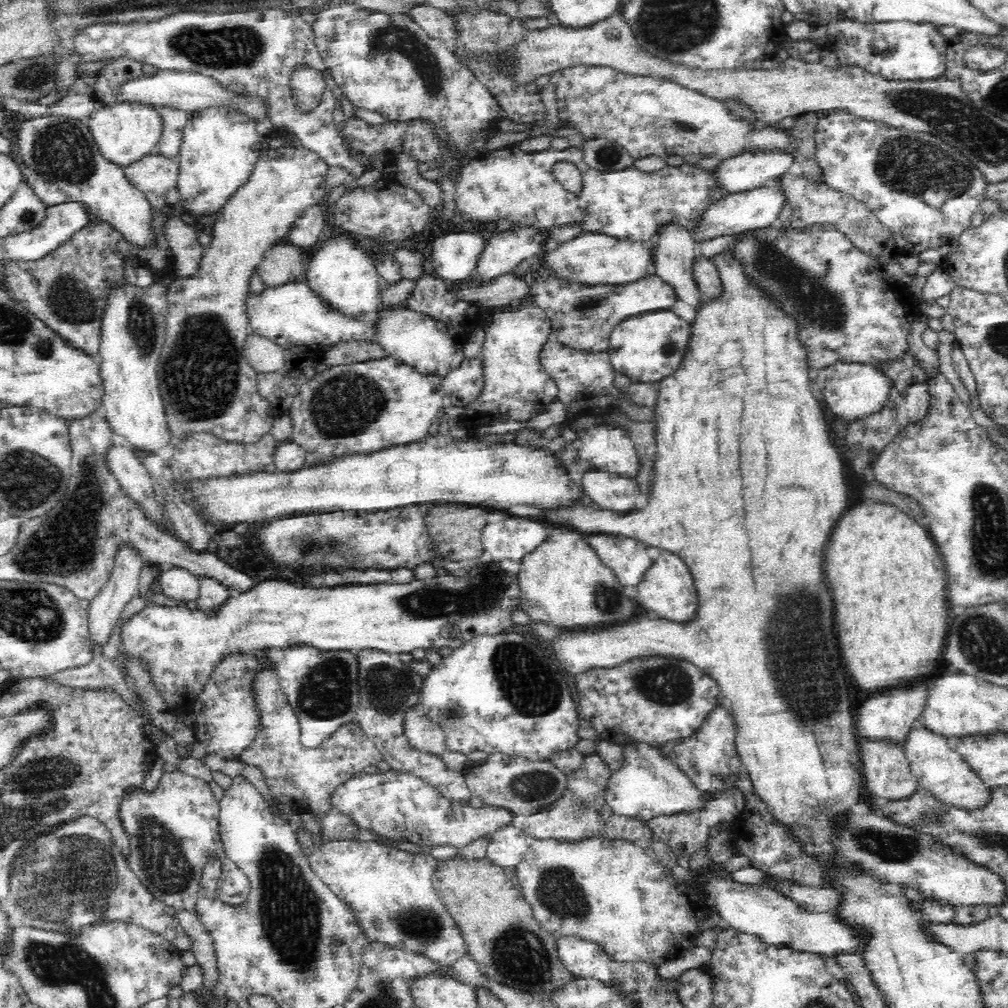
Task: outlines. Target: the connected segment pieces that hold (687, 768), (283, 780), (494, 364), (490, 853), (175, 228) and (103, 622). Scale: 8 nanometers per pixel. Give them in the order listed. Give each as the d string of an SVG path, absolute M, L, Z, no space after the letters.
M725 701L720 702L705 716L698 731L689 738L666 742L662 750L692 779L701 790L716 792L736 784L736 772L741 765L741 758L736 748L737 724L730 706Z
M264 670L256 678L258 709L262 711L262 730L240 754L239 760L262 770L264 782L273 796L294 809L305 810L320 817L334 812L332 793L345 780L364 773L368 766L376 766L383 754L370 741L363 728L354 720L339 726L317 748L302 745L302 730L298 715L276 676L275 670Z
M528 298L512 300L508 304L502 304L492 309L488 326L485 330L486 338L483 343L481 357L485 364L485 387L482 394L465 408L466 412L456 419L450 419L449 424L463 421L469 426L482 425L489 419L514 419L522 421L534 417L537 413L547 408L547 405L557 396L559 388L555 380L544 370L539 363L539 354L543 344L552 337L550 319L546 316L544 309L535 305Z
M510 823L495 830L491 834L492 840L486 848L486 858L498 867L517 867L524 860L529 847L528 836L522 828L517 828Z
M174 218L166 229L176 261L176 276L184 279L194 278L202 271L202 258L205 254L205 248L196 242L196 230L188 227L180 218Z
M122 547L117 554L117 561L115 567L112 569L109 579L106 584L100 588L98 594L89 600L87 607L89 632L88 639L90 644L96 646L106 646L113 635L113 630L121 618L123 608L126 606L128 600L132 598L134 592L139 590L139 576L142 570L142 564L145 560L130 547Z

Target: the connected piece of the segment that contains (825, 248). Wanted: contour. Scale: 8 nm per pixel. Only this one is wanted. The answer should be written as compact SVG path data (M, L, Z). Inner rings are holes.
M815 223L806 227L792 228L771 225L756 228L753 232L734 233L734 240L728 244L726 253L746 275L748 283L762 291L770 301L774 301L784 317L798 324L798 340L806 351L832 350L838 355L838 360L846 364L862 363L876 364L893 363L913 356L909 345L909 335L914 330L914 324L924 316L920 311L920 298L917 297L903 280L890 278L886 265L878 257L858 248L846 233L838 230L838 225L832 223Z

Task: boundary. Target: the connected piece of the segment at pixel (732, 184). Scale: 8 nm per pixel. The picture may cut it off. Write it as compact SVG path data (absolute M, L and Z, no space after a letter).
M758 148L723 160L717 170L717 180L728 193L743 192L770 185L786 175L796 161L794 149Z

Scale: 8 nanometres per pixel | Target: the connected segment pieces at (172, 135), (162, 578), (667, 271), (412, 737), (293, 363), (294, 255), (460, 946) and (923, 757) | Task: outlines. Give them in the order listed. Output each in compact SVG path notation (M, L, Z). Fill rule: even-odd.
M157 107L164 121L162 138L155 153L164 156L179 156L183 132L190 119L190 113L180 108Z
M164 566L157 574L155 585L166 596L171 596L175 600L195 600L198 596L198 577L192 574L185 566Z
M670 226L668 230L662 230L654 240L656 248L655 274L674 289L676 300L686 302L688 306L692 306L698 312L698 308L702 308L706 300L702 298L702 293L694 274L694 264L696 264L697 260L696 256L694 256L695 237L685 232L684 228Z
M419 706L406 716L405 728L410 745L418 751L441 758L448 750L446 734L421 712Z
M307 345L306 353L295 358L286 358L282 368L268 372L257 372L256 391L260 399L266 401L272 414L288 411L294 402L298 389L310 380L316 372L316 365L322 360L325 346Z
M276 243L265 251L256 271L265 286L278 286L302 279L308 260L300 248Z
M302 826L294 827L296 838L302 852L309 858L313 871L335 892L346 904L350 905L358 924L366 933L368 942L380 942L390 947L402 948L420 954L440 967L449 967L467 952L466 939L453 916L442 904L434 883L432 872L436 858L429 853L409 852L392 847L389 841L340 839L323 834L320 826L320 844L312 830Z
M926 726L912 728L905 739L905 753L918 786L942 800L942 803L958 808L974 809L987 802L989 787L955 751L954 741L950 741L948 737L938 735Z

